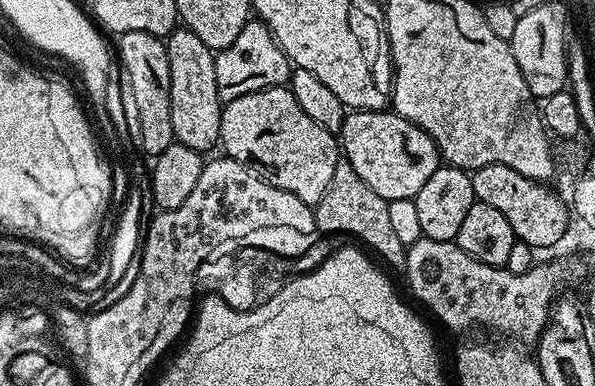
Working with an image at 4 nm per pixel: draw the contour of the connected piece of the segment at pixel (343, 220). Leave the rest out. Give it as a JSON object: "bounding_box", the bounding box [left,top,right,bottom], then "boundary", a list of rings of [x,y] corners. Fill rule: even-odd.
{"bounding_box":[314,158,406,270],"boundary":[[[341,158],[338,166],[334,166],[334,178],[330,178],[330,186],[326,186],[326,194],[322,194],[322,198],[314,205],[314,211],[316,213],[317,233],[336,234],[332,232],[345,232],[348,236],[357,236],[361,240],[359,243],[365,249],[375,253],[385,265],[393,264],[396,270],[403,269],[406,246],[402,242],[398,242],[398,237],[392,229],[388,201],[378,194],[374,194],[374,190],[370,190],[370,186],[366,186],[366,182],[362,182],[362,178],[358,178],[358,170],[354,170],[354,166],[350,166],[348,160]]]}

